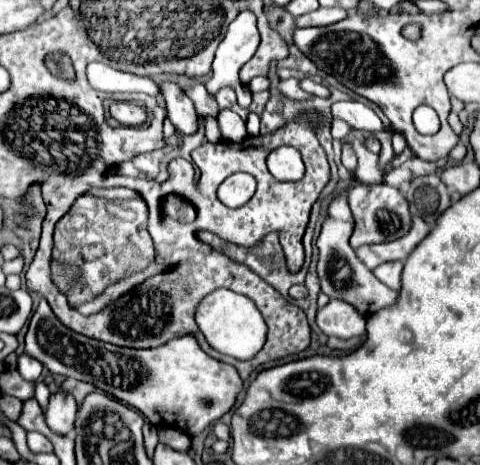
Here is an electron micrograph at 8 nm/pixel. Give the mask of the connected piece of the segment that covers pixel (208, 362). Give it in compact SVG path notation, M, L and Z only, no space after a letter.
M44 298L40 299L38 309L30 319L24 353L42 361L50 373L88 381L116 399L136 407L152 425L180 427L180 431L190 437L200 435L210 423L228 413L236 403L238 393L244 389L244 381L238 371L202 351L192 335L176 337L156 349L118 347L70 331L56 319Z

